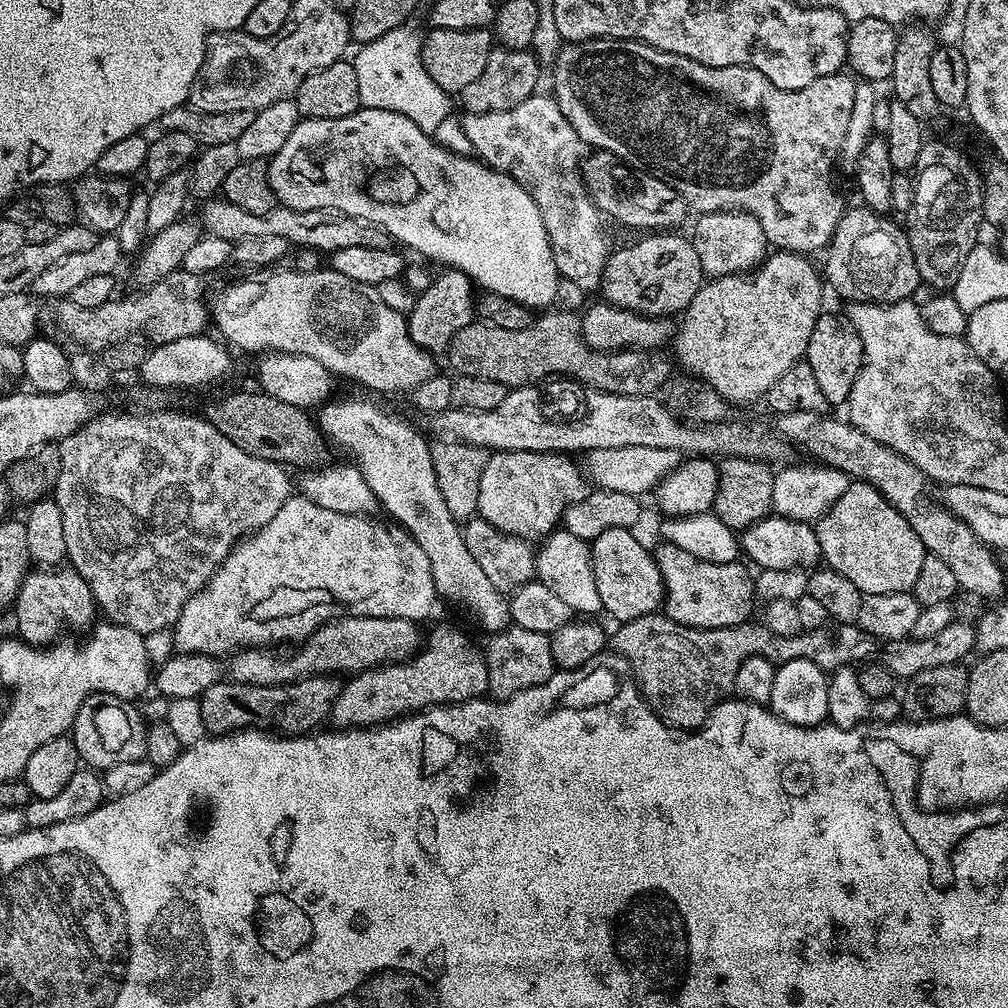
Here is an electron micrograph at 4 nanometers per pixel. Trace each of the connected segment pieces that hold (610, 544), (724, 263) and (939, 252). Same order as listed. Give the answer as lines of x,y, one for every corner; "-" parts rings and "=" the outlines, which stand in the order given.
615,528
614,530
602,530
596,540
591,541
592,569
594,570
594,582
598,586
598,594
602,597
602,609
605,613
616,619
616,622
651,616
661,611
664,603
664,579
656,565
655,555
644,549
642,541
636,537
635,531
627,528
=
706,212
695,217
696,225
690,231
694,250
702,262
705,277
738,276
747,274
764,263
770,245
758,218
748,212
=
948,169
944,171
944,176
940,176
940,172
919,170
917,177
913,185
914,202
904,216
904,231
914,253
921,281
926,286
932,286
933,291
946,292
960,277
970,250
980,240
978,234
984,219
983,175
980,173
977,176
976,184
972,184
972,188
968,188
968,184
960,180
960,176
952,176

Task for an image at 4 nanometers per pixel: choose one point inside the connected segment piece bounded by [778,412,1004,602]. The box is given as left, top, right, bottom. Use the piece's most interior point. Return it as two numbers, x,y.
838,445

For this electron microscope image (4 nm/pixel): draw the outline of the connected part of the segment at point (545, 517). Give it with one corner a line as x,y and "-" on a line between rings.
493,451
486,462
486,470
482,470
482,483
478,486
479,519
490,522
498,530
511,536
517,536
529,542
540,542
557,531
563,521
564,512
574,502
582,502
590,491
590,481
576,464
571,455
558,452
498,452

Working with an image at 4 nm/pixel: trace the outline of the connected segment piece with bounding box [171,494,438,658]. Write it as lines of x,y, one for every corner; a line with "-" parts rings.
299,494
289,496
266,526
235,544
206,586
182,606
182,614
171,629
175,651
224,658
245,648
280,646
283,640
303,642
323,624
337,619
338,614
424,622
438,603
430,558
406,531
392,527
375,524
364,514
347,516
325,510

